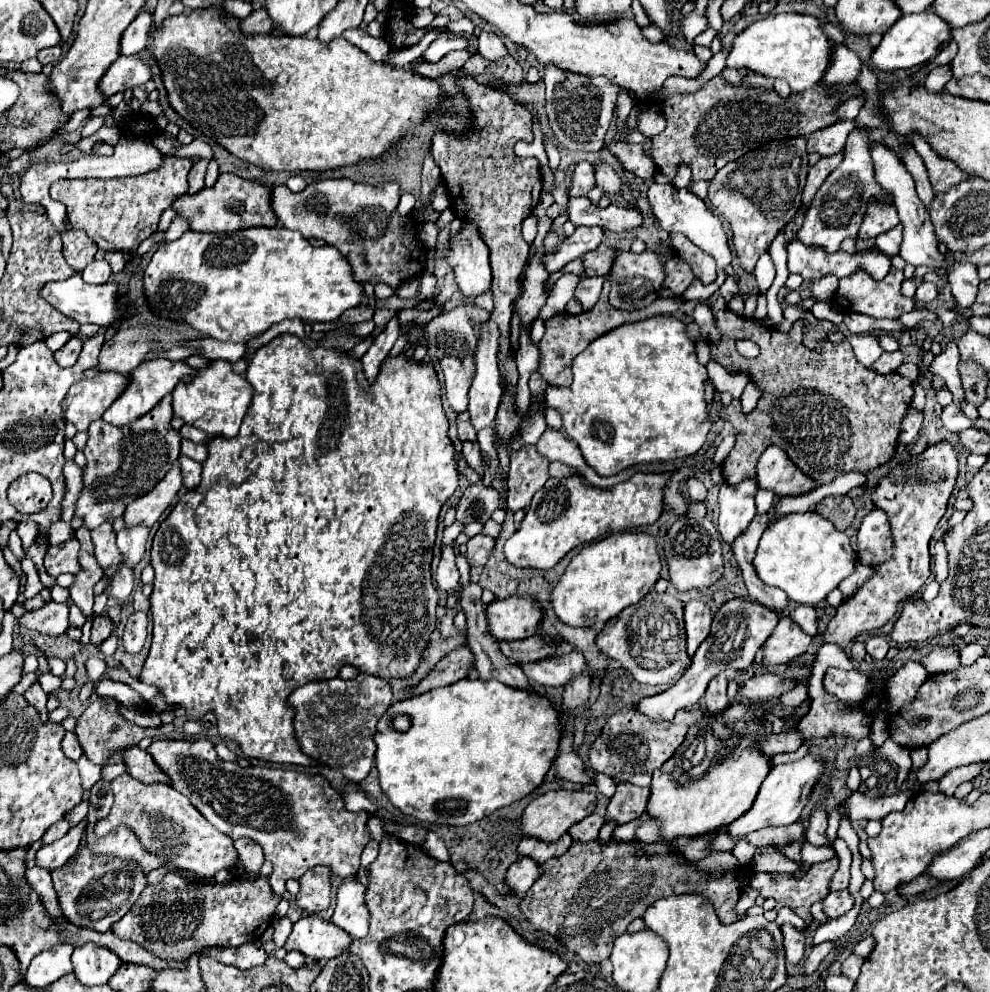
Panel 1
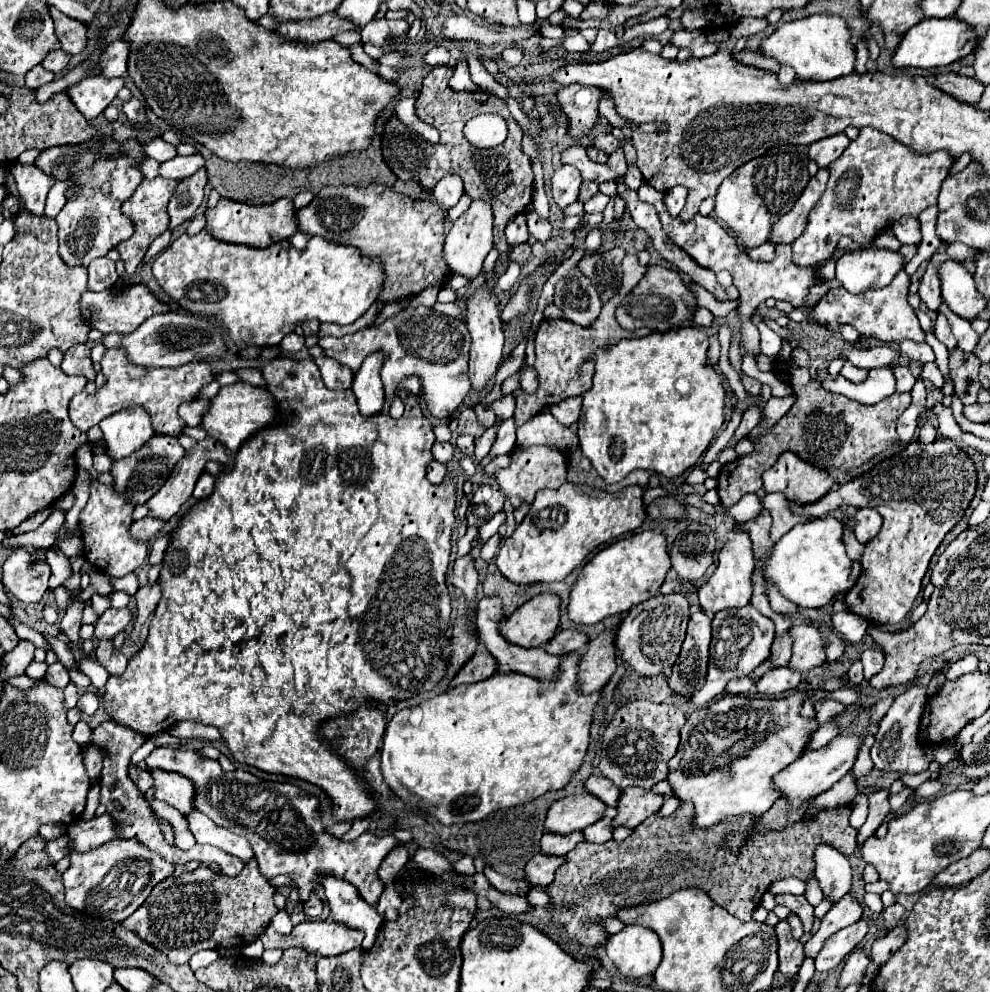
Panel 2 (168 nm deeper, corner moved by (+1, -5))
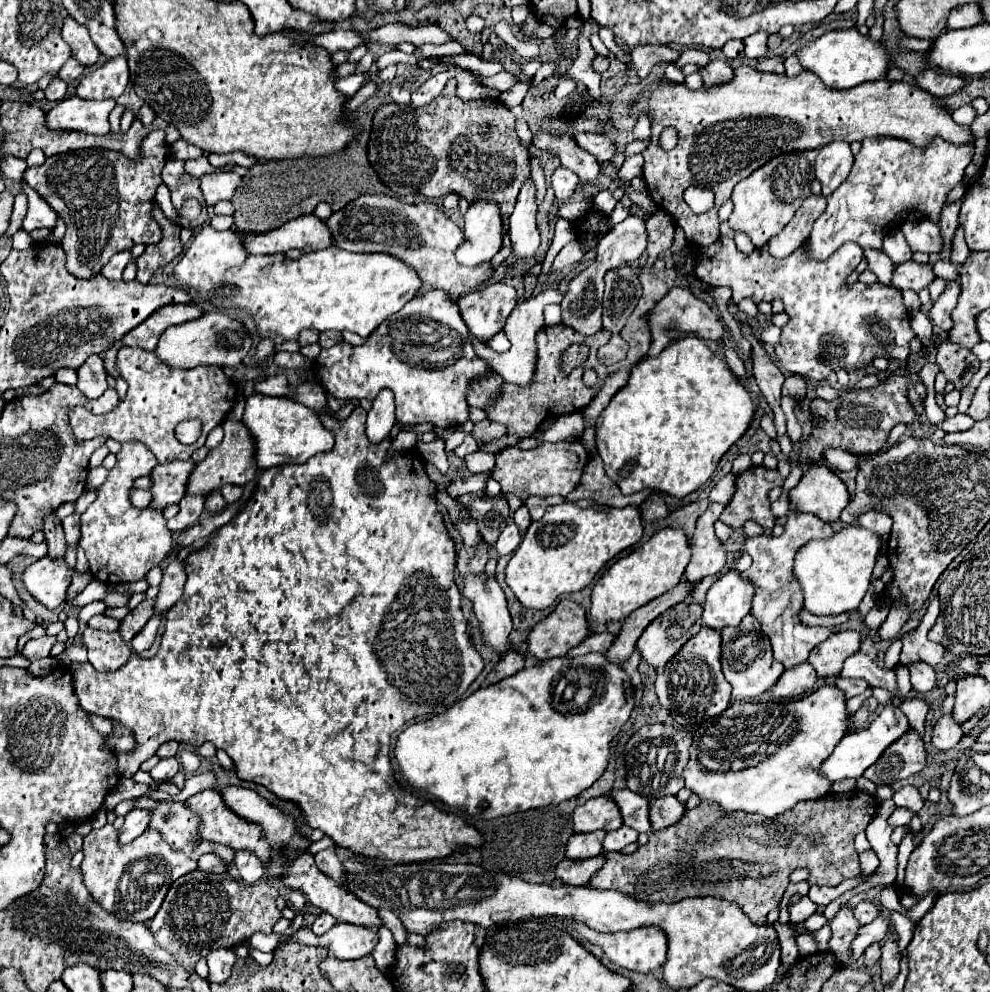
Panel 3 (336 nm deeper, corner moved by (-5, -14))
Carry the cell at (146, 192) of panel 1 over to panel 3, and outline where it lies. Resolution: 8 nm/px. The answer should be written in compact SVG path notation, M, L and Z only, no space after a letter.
M154 205L154 217L158 219L158 223L162 223L162 231L164 231L164 237L158 245L150 245L146 247L146 251L134 259L136 261L136 267L138 267L138 275L136 279L140 283L148 283L150 277L164 265L168 265L170 261L174 261L180 251L182 251L182 243L180 243L180 227L178 225L172 225L164 215L162 211Z

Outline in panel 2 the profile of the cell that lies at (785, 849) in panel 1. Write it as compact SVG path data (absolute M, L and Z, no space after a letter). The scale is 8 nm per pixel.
M684 802L668 818L652 814L622 842L580 842L580 846L564 856L566 862L556 870L554 882L544 888L550 896L550 904L546 908L552 914L552 922L560 924L568 932L568 938L576 940L580 946L602 946L610 940L610 934L602 926L606 916L616 918L622 908L668 898L680 888L704 888L718 906L726 908L742 922L748 922L752 918L752 910L774 880L790 876L808 880L814 872L812 850L820 842L832 842L848 856L854 852L856 830L850 828L848 816L850 806L822 810L814 822L796 822L782 832L750 836L742 850L734 854L724 850L724 834L748 830L756 818L732 818L732 822L722 822L708 830L692 830L688 826L688 818L692 818L692 804Z

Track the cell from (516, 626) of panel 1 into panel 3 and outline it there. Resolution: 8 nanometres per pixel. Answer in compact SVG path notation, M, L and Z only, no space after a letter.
M560 601L558 607L542 619L528 637L528 649L536 659L566 655L588 637L586 609L574 601Z

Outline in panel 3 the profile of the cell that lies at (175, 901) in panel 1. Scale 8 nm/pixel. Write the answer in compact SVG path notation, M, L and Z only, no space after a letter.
M192 871L188 875L182 875L170 885L158 915L150 921L150 931L154 939L160 943L160 947L172 953L174 959L186 971L192 973L198 959L206 957L210 949L218 949L218 947L228 949L232 945L246 941L256 931L270 933L274 923L280 919L280 909L276 909L276 897L278 897L278 889L266 881L260 881L256 885L242 885L240 881L208 881L204 877L196 879L196 871Z

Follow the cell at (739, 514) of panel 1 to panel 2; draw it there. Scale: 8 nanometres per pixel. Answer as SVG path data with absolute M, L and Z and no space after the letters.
M736 524L726 534L724 546L722 546L722 550L718 554L718 568L716 568L716 572L698 590L702 610L704 612L718 612L718 610L724 610L724 608L742 608L742 606L750 604L750 594L752 594L750 576L752 576L752 570L754 570L754 558L752 558L750 534L740 530L740 526Z

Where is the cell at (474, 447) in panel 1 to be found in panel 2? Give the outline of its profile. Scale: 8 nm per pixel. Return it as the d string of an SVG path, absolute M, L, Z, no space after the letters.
M458 436L458 440L456 440L456 446L458 446L458 450L462 452L462 454L466 454L466 456L474 456L474 438L472 436Z

